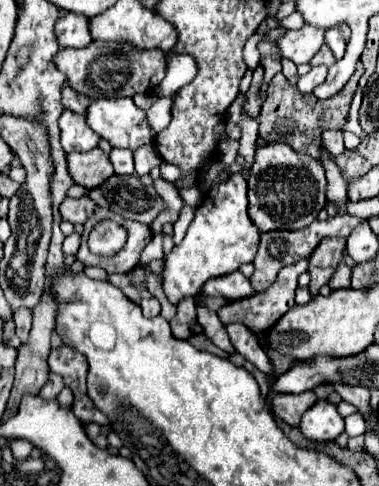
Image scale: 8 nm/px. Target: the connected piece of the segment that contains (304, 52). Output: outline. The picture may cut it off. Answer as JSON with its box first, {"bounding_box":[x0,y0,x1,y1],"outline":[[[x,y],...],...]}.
{"bounding_box":[275,24,323,64],"outline":[[[305,24],[299,30],[287,30],[281,38],[275,40],[275,46],[281,58],[287,58],[295,64],[307,64],[323,46],[323,36],[323,28],[311,28]]]}

